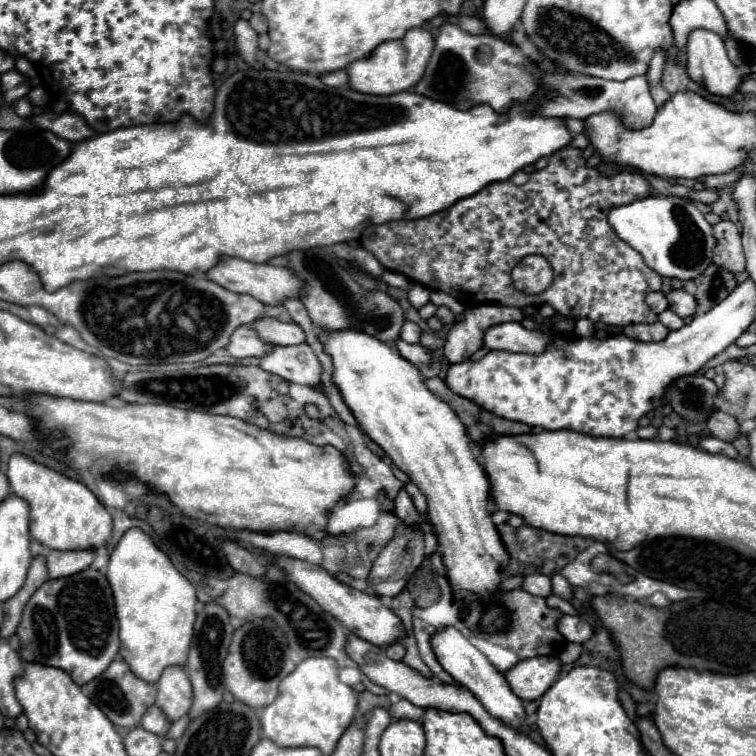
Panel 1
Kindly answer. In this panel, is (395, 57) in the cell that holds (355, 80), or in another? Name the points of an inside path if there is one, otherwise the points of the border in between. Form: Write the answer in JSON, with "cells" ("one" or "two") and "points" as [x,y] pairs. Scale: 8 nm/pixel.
{"cells":"one","points":[[364,72],[382,68]]}

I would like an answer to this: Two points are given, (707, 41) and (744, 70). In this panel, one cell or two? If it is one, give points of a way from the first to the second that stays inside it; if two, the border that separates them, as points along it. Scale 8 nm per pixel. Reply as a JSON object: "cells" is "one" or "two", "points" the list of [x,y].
{"cells":"one","points":[[737,73]]}

